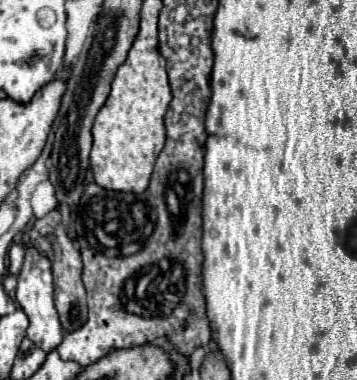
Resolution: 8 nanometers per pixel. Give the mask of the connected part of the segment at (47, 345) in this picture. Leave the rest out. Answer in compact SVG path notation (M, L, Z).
M26 247L26 257L24 257L24 265L20 269L18 275L18 287L16 287L16 301L20 303L20 307L26 311L30 325L26 331L26 337L40 347L44 353L50 353L58 347L58 343L62 343L64 333L62 333L62 325L58 321L58 313L54 309L54 287L52 287L52 263L48 261L48 257L40 255L34 247Z

